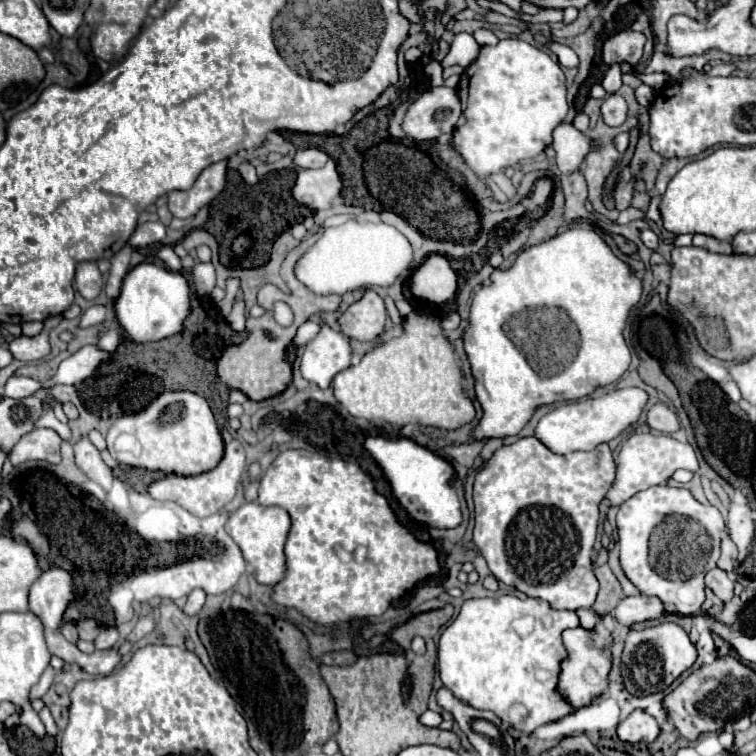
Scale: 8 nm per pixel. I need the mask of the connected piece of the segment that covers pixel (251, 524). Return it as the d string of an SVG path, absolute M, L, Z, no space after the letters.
M245 502L241 508L237 508L229 516L229 520L225 524L227 534L241 548L241 552L243 552L245 560L251 564L253 574L257 576L257 580L261 584L267 584L267 586L277 584L285 574L283 546L285 546L289 528L291 528L291 518L283 508L279 508L279 506L261 506L257 502Z

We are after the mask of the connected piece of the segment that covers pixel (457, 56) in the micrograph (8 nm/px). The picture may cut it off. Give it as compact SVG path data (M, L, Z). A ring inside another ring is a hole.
M461 32L455 34L455 40L451 42L451 50L441 62L445 68L459 64L461 68L467 68L471 62L475 62L480 50L480 45L476 42L473 35Z

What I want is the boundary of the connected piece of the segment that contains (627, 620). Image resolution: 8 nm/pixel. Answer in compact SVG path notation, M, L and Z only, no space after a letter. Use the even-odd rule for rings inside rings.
M643 594L627 596L613 610L613 616L619 624L631 628L639 622L663 618L665 616L665 606L659 598L653 598L653 596L643 596Z

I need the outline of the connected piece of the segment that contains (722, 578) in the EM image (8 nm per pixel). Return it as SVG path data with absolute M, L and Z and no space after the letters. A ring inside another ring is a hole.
M713 568L705 574L705 586L711 588L721 602L729 602L733 598L733 582L719 568Z

